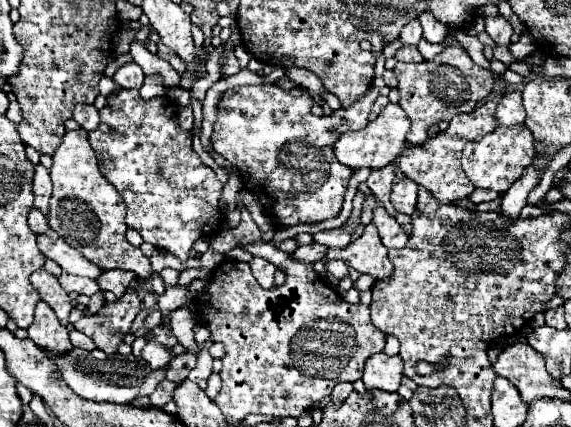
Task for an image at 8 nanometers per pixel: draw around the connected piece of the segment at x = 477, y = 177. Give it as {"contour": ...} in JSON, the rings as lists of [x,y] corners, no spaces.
{"contour":[[[522,124],[510,126],[510,128],[498,126],[494,132],[466,144],[466,148],[462,150],[462,168],[476,188],[506,192],[506,188],[510,188],[510,184],[516,178],[520,178],[522,170],[530,166],[532,156],[534,156],[532,140],[534,140],[532,134]]]}

